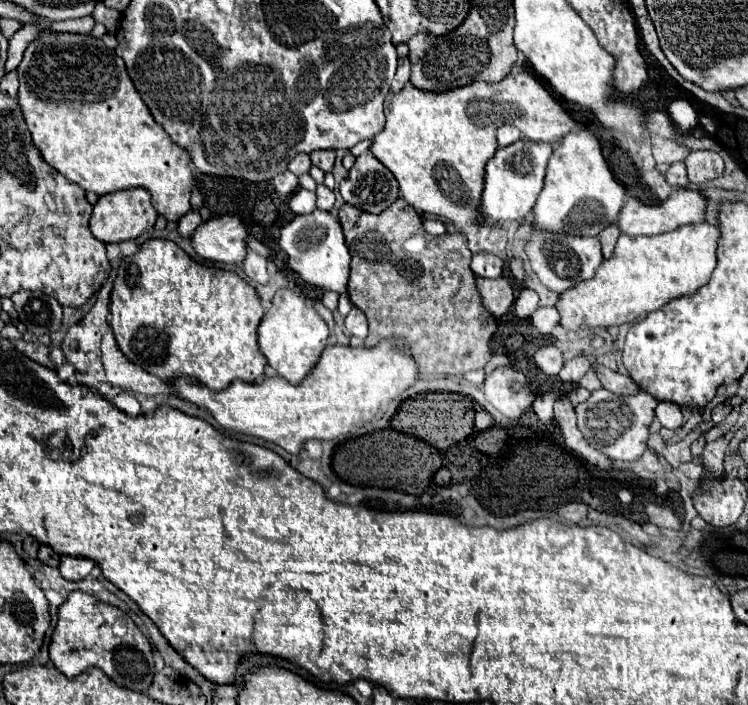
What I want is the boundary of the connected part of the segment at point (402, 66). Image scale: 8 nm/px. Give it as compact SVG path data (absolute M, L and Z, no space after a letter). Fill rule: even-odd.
M400 58L398 60L398 72L396 72L396 78L392 82L392 92L400 92L410 80L410 62L408 58Z

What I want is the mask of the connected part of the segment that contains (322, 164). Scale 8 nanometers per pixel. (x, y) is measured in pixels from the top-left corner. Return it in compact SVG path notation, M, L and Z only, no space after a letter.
M316 150L310 154L312 158L312 164L318 166L320 170L324 172L330 172L332 166L334 166L334 158L336 158L336 152L334 150Z

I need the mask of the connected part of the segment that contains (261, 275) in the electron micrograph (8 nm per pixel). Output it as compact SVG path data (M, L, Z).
M248 250L246 256L244 256L244 260L242 260L242 270L244 270L244 274L246 274L248 278L252 278L252 280L264 284L264 282L268 282L266 262L268 262L268 260L266 260L264 256L260 256L260 254Z

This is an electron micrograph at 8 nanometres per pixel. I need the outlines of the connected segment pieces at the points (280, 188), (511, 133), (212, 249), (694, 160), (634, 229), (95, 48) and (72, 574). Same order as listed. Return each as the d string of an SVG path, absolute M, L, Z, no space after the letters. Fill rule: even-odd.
M282 172L282 174L278 174L276 178L274 178L274 188L276 188L276 192L280 194L280 196L290 196L290 194L294 194L296 190L298 190L298 176L294 176L292 172Z
M500 126L498 128L498 144L500 146L508 146L514 144L516 140L520 140L520 130L514 126Z
M216 216L206 224L200 224L190 242L196 254L204 260L240 264L240 256L246 250L248 228L240 216Z
M696 150L686 156L688 180L694 184L704 184L718 178L724 170L724 162L718 152L712 150Z
M694 190L674 192L666 202L654 204L654 206L648 206L648 204L642 204L640 200L636 200L636 198L630 198L624 204L624 208L620 210L618 228L624 234L664 234L664 232L672 232L672 230L676 230L678 226L684 226L684 224L702 222L704 220L704 210L706 210L704 198Z
M42 32L24 52L18 66L20 90L18 102L22 106L28 130L42 158L52 164L70 182L82 186L86 192L110 194L128 188L146 188L152 194L154 210L168 222L178 222L192 210L190 194L196 184L190 168L190 152L170 140L164 128L152 118L148 106L136 92L124 60L106 48L102 40L90 34L52 34Z
M62 556L60 560L60 574L66 580L82 580L90 574L90 570L94 568L94 562L88 558L76 558L76 556Z

